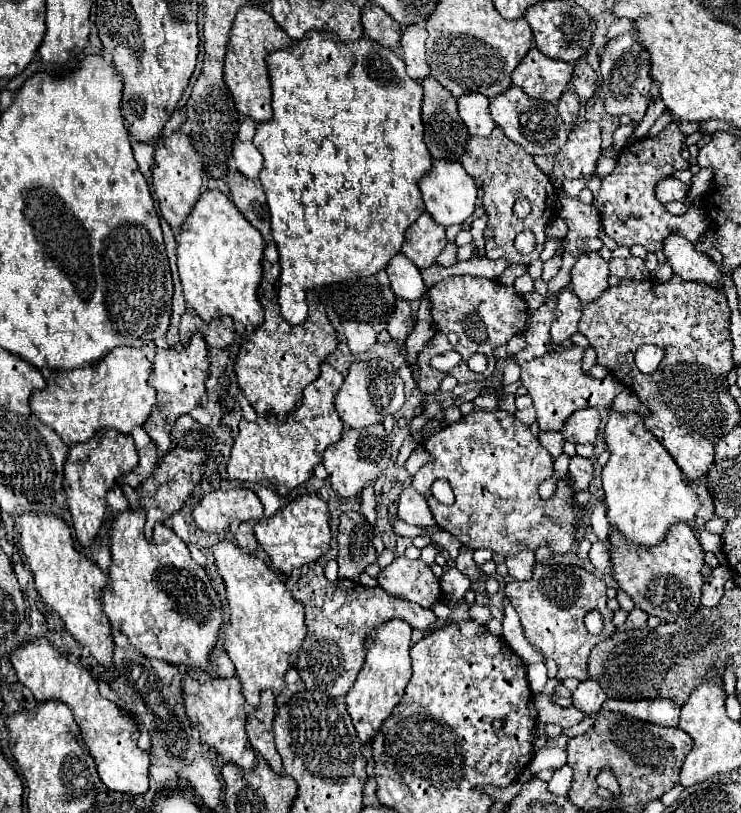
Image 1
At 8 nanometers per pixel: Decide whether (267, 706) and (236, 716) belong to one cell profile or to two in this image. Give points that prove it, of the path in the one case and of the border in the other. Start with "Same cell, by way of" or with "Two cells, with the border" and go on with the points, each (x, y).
Two cells, with the border (248, 709), (249, 715), (247, 716), (246, 731), (248, 741), (250, 742), (250, 745), (252, 745), (256, 753)

